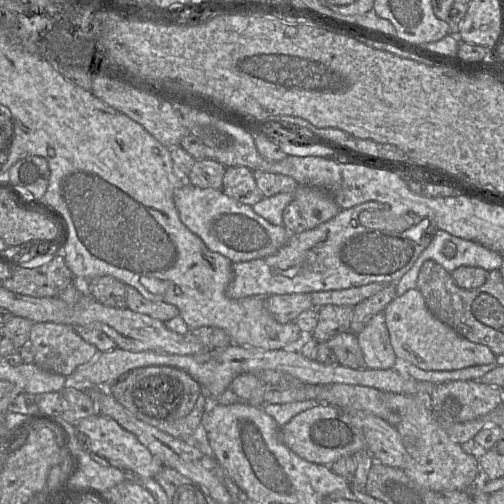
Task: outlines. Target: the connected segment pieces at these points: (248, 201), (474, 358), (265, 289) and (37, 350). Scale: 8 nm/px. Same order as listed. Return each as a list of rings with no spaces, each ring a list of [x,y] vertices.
[[[245,166],[226,167],[222,190],[230,198],[249,206],[264,198],[257,187],[253,171]]]
[[[417,288],[395,297],[383,312],[396,357],[419,369],[452,371],[497,360],[497,356],[487,346],[467,340],[434,316]]]
[[[364,202],[352,208],[341,209],[334,218],[316,228],[291,234],[287,243],[273,255],[233,263],[233,278],[226,294],[229,298],[241,299],[256,295],[342,290],[370,283],[397,283],[428,247],[438,230],[426,218],[421,218],[412,211],[392,211],[387,203]]]
[[[54,322],[34,323],[29,343],[34,348],[35,364],[65,377],[92,361],[100,353],[72,326]]]

